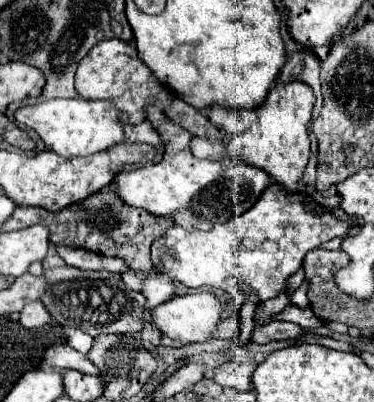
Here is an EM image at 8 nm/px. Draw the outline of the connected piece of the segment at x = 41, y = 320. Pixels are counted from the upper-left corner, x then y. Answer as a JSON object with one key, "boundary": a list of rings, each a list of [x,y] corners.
{"boundary":[[[31,301],[23,307],[19,321],[27,329],[37,329],[37,327],[43,327],[43,325],[51,323],[51,315],[41,301]]]}

